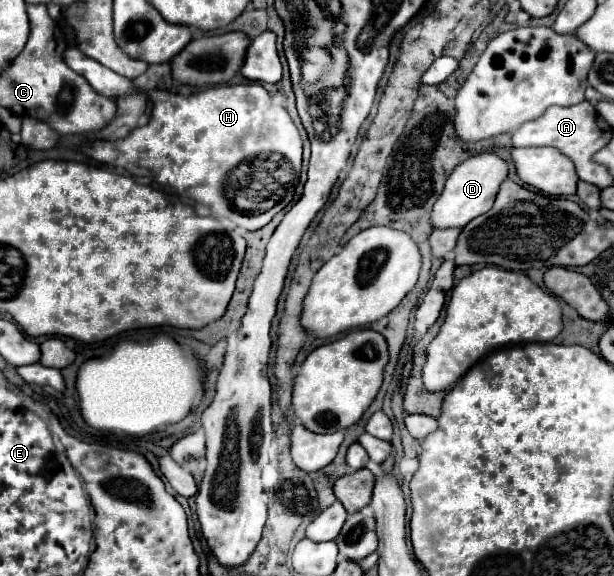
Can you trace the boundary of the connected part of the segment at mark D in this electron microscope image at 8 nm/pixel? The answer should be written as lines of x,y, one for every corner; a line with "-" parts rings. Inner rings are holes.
479,153
463,161
455,167
455,171
449,175
445,189
441,197
435,201
431,211
431,227
433,229
451,229
451,227
465,227
471,219
479,217
481,213
487,213
493,203
499,185
507,179
507,163
493,155
493,153

